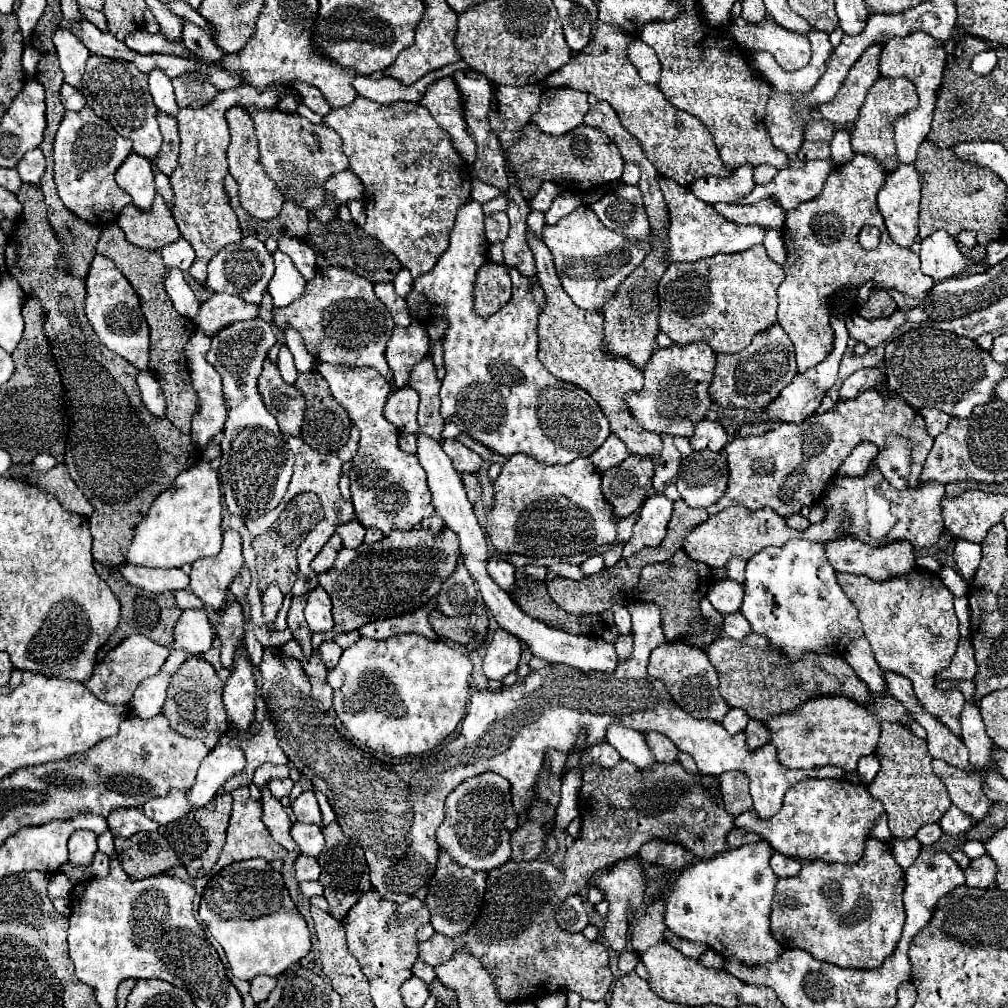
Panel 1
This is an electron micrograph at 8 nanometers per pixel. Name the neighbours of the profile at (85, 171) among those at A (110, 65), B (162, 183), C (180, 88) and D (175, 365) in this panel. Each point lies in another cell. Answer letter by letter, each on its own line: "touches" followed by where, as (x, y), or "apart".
A: touches (111, 125)
B: apart
C: apart
D: touches (109, 224)

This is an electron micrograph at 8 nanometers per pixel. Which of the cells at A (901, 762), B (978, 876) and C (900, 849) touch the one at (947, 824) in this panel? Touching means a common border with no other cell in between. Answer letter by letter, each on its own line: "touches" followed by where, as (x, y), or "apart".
A: touches (944, 813)
B: apart
C: apart

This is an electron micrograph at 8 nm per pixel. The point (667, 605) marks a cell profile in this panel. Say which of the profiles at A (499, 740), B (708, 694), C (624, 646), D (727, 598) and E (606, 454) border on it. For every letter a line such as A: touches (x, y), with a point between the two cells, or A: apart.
A: touches (660, 612)
B: touches (674, 641)
C: apart
D: touches (709, 588)
E: apart

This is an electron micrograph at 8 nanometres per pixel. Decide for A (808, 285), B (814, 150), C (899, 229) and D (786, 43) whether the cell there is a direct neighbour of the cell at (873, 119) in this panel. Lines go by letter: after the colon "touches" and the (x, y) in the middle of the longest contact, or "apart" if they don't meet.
A: touches (875, 159)
B: apart
C: touches (895, 168)
D: apart

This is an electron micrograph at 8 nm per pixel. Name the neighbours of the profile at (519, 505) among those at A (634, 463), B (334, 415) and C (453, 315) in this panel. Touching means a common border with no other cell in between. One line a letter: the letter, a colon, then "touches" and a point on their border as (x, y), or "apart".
A: touches (605, 498)
B: apart
C: touches (546, 463)

